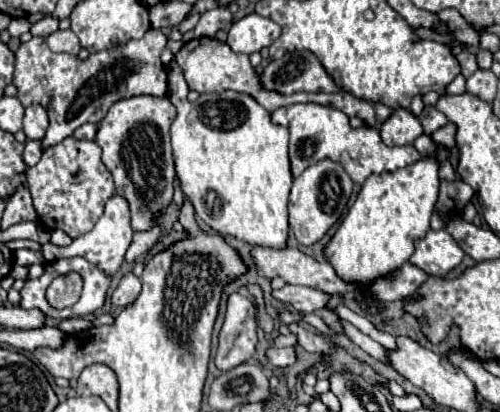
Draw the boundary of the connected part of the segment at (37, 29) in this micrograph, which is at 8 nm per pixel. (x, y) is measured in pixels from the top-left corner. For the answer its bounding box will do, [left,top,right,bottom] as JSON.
[31,16,59,38]

